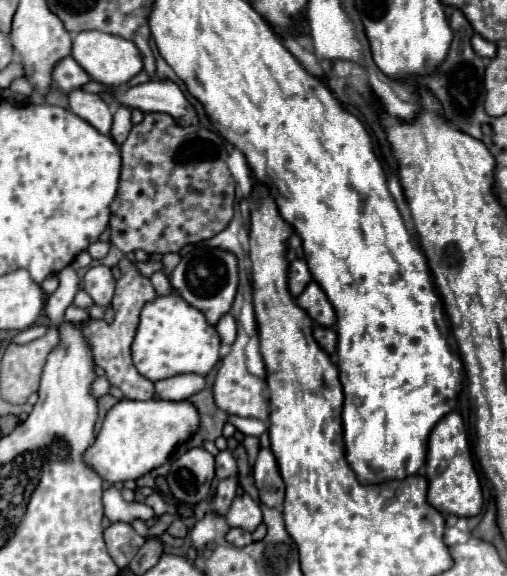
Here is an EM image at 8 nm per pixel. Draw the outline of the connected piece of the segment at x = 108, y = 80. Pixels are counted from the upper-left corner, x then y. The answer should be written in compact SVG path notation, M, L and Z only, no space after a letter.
M87 30L87 32L79 32L73 40L73 54L71 54L79 66L95 80L101 82L105 86L121 86L127 84L135 74L139 74L143 70L143 58L141 52L137 50L137 46L131 40L125 40L121 36L113 36L113 34L105 34L99 30Z

